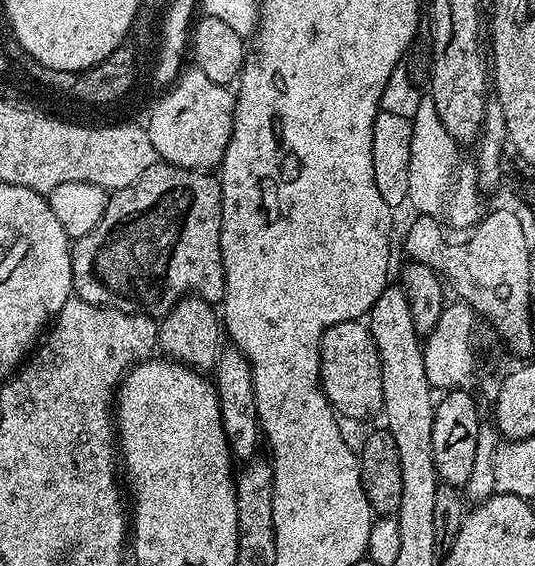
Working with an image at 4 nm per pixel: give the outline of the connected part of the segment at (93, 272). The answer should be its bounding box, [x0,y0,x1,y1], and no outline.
[71,161,225,320]

